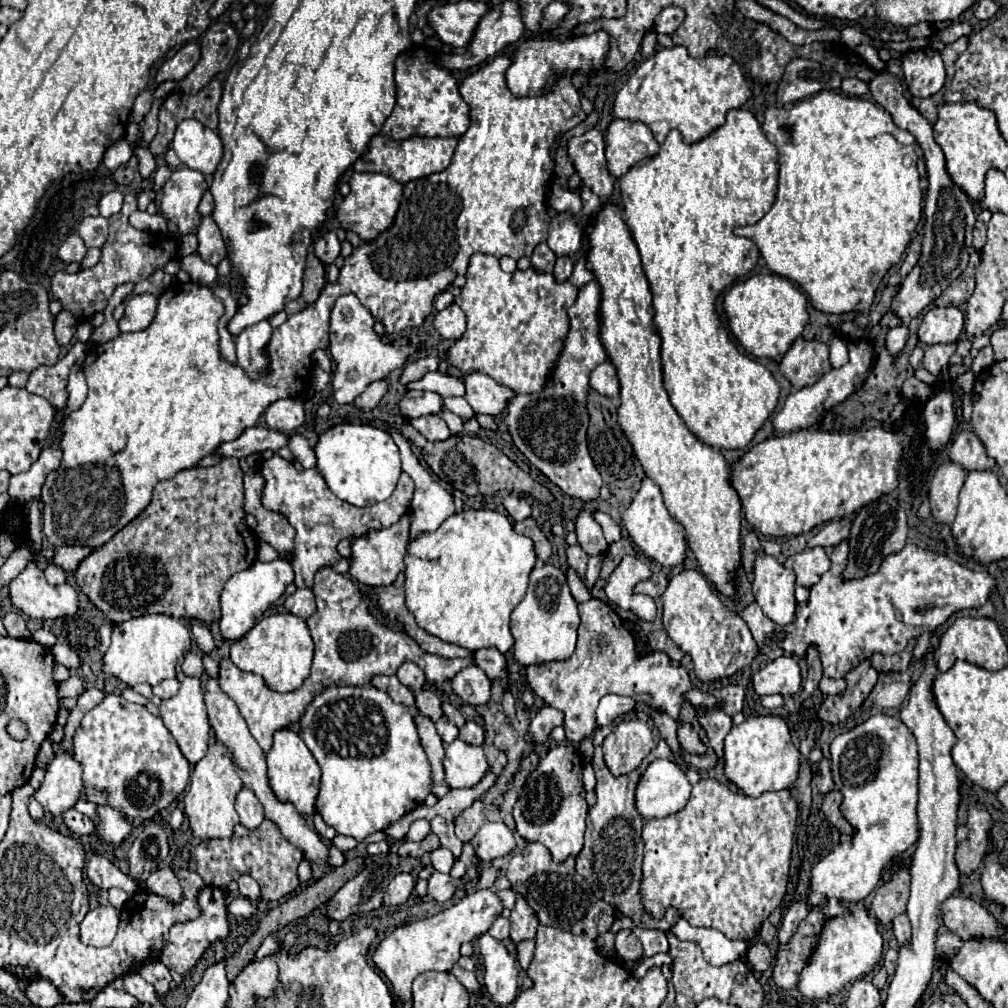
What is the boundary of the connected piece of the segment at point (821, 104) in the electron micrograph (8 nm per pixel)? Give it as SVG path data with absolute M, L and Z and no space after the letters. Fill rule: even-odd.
M817 92L811 98L799 100L795 104L785 104L785 106L771 106L765 112L765 122L763 122L763 134L769 138L769 142L773 142L779 150L779 190L777 190L777 200L773 204L773 208L753 226L739 226L735 228L737 236L745 236L749 240L753 240L761 252L761 256L767 262L767 268L779 276L789 278L791 282L799 284L801 290L809 296L811 304L815 310L823 312L823 314L843 314L843 312L867 312L873 304L877 286L881 284L883 276L887 274L887 270L891 266L895 266L907 244L911 242L911 234L915 232L917 224L921 220L921 202L923 202L923 192L919 188L919 174L917 174L917 140L911 132L901 130L895 126L891 114L887 110L883 110L877 102L871 100L863 100L863 98L853 98L853 96L845 96L845 94L837 94L837 92Z

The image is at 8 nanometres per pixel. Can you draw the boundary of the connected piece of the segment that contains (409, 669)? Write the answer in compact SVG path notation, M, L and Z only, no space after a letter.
M403 662L401 668L397 670L397 678L399 678L407 688L411 688L413 692L421 690L423 684L425 684L425 674L423 674L423 670L421 670L415 662Z

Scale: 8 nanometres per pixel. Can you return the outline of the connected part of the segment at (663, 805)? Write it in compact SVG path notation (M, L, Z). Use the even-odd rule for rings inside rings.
M655 760L643 772L635 804L643 818L665 818L679 812L691 794L691 784L685 772L669 760Z

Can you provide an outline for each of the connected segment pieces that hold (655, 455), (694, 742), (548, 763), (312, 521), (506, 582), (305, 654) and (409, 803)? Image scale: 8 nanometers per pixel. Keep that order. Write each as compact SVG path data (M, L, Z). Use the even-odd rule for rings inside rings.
M605 204L603 210L585 228L589 238L587 268L595 272L603 292L601 292L601 342L617 368L621 382L621 406L619 406L619 426L623 428L627 440L633 446L645 474L661 488L663 500L671 518L685 528L685 540L689 550L695 554L701 572L709 582L715 584L717 592L733 598L737 594L735 570L741 564L741 502L737 492L729 482L729 466L721 452L711 446L701 444L685 426L669 396L663 388L663 366L661 366L661 338L653 322L653 294L649 290L649 280L641 268L639 250L629 234L629 228L621 220L619 208L615 204Z
M591 598L589 602L579 604L579 614L581 626L575 654L569 660L527 668L531 690L541 696L545 704L565 714L563 728L567 740L579 744L583 738L591 738L595 730L595 710L599 700L605 694L619 694L629 696L637 702L645 702L647 706L669 714L679 726L677 740L681 748L693 756L707 754L709 748L701 742L699 734L693 730L693 724L679 720L681 706L687 702L685 694L693 688L689 672L685 668L673 666L665 652L649 652L647 656L637 654L632 633L618 614L601 600Z
M571 744L551 748L549 754L539 762L537 770L531 772L513 810L517 832L527 842L541 842L547 846L555 862L563 862L567 856L577 856L583 848L587 802L585 788L579 782L579 776L573 774L575 764L579 764L579 754Z
M271 456L263 462L261 474L265 476L263 488L263 506L267 510L279 512L287 516L289 524L296 530L295 547L291 553L291 566L293 566L294 583L297 588L311 588L313 576L319 568L333 566L341 560L337 552L337 544L347 536L361 536L371 530L389 528L395 524L411 506L413 498L413 480L405 472L399 478L399 484L387 502L379 502L367 508L351 506L339 500L325 484L323 476L317 468L297 472L293 462L283 460L281 456Z
M497 510L457 512L449 516L433 534L421 534L409 544L405 556L405 604L417 624L443 642L463 646L471 652L479 648L497 648L505 654L513 646L509 614L527 592L535 560L533 540L517 534L505 514Z
M289 612L261 618L239 642L231 644L231 660L237 668L263 676L275 692L297 690L309 676L313 662L313 640L305 618Z
M337 686L337 688L327 688L325 692L321 692L307 708L307 712L303 714L301 722L299 722L299 736L303 738L303 742L307 744L307 748L313 752L315 760L321 766L321 786L319 786L319 794L317 794L317 802L315 802L315 810L323 816L323 820L337 830L337 834L341 836L353 836L355 840L363 842L369 834L385 830L389 824L397 822L403 814L411 812L413 808L417 808L419 804L423 804L423 800L427 798L427 794L431 792L431 764L423 752L423 746L419 742L419 734L417 734L417 726L413 722L413 716L409 712L407 706L397 704L391 700L391 696L387 696L387 692L377 690L373 686Z

